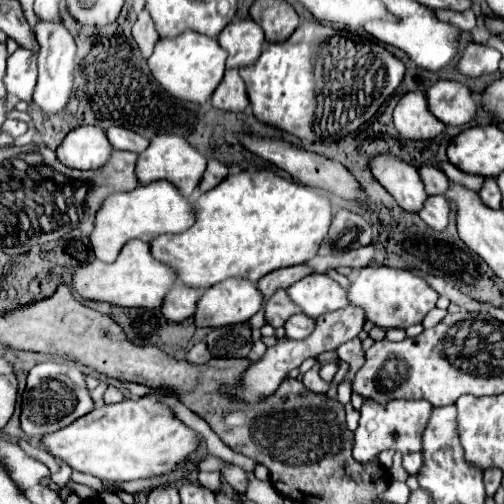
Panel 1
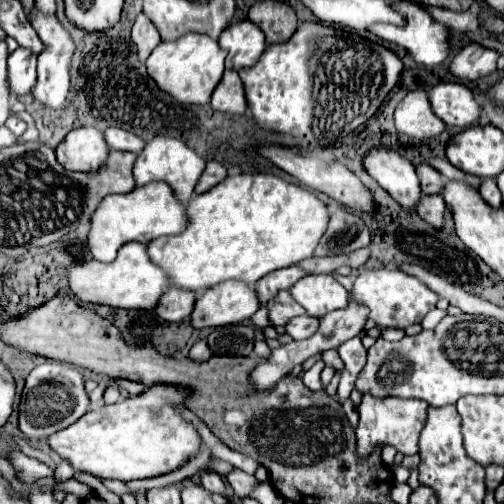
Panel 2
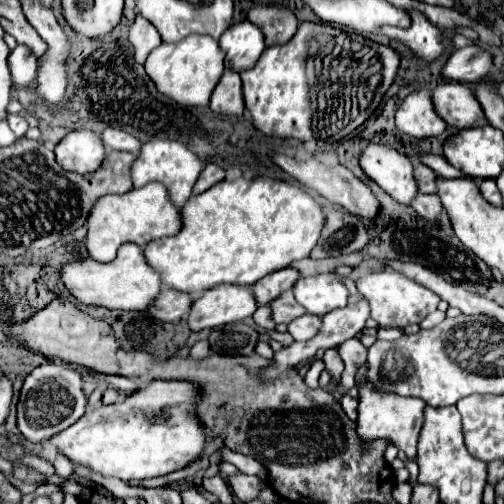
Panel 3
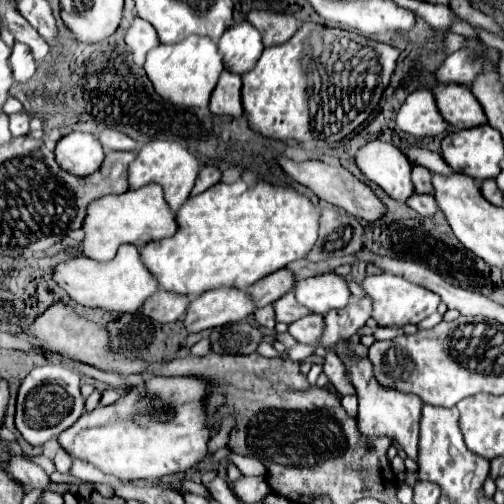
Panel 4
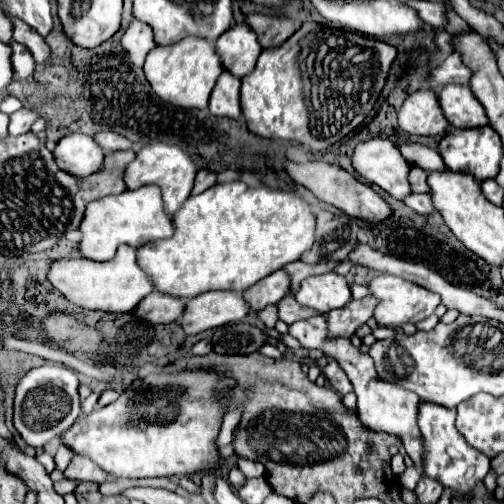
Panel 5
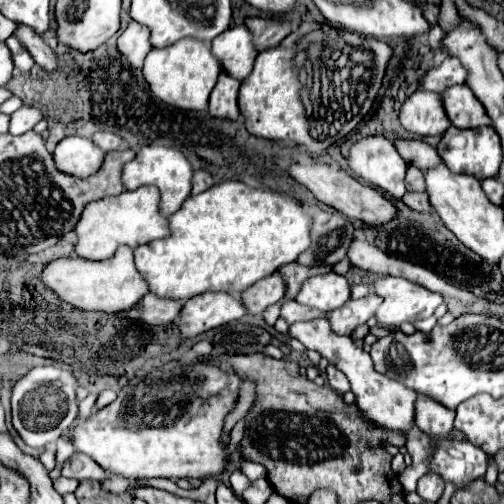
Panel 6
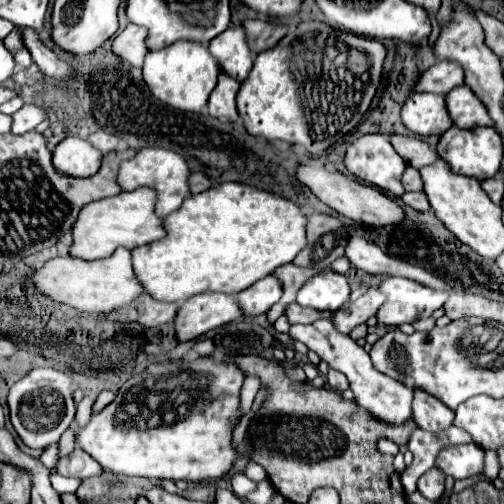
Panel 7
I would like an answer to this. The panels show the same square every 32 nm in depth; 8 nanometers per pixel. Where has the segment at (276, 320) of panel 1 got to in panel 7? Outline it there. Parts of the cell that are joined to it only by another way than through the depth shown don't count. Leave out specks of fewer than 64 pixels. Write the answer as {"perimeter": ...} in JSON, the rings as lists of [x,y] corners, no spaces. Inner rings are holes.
{"perimeter":[[[290,304],[286,310],[286,316],[290,320],[290,324],[308,324],[314,322],[318,318],[332,318],[330,312],[320,312],[320,310],[312,310],[312,308],[302,308],[300,304]]]}

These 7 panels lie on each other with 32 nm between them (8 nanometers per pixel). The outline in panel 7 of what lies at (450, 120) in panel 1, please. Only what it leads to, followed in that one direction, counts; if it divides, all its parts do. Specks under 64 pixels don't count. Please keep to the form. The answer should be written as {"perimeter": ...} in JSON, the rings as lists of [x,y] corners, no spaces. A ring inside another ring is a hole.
{"perimeter":[[[460,86],[446,94],[446,106],[450,118],[458,128],[478,128],[478,126],[494,126],[488,110],[478,100],[478,96],[468,88]]]}

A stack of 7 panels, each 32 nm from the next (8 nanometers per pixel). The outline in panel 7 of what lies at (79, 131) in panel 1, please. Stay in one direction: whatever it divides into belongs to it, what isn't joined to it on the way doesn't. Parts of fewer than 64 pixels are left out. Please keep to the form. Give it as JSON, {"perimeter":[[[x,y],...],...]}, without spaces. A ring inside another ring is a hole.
{"perimeter":[[[64,138],[54,150],[54,166],[60,174],[88,178],[98,172],[102,152],[98,152],[88,140]]]}

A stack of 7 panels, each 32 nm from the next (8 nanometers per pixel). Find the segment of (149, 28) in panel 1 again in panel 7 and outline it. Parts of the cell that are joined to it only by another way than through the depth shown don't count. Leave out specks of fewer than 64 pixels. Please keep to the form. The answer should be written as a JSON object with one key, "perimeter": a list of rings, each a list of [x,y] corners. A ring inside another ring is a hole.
{"perimeter":[[[128,24],[112,42],[112,52],[132,64],[134,68],[142,68],[142,62],[144,62],[144,56],[148,52],[146,44],[144,44],[144,38],[146,38],[146,30],[136,26],[136,24]]]}

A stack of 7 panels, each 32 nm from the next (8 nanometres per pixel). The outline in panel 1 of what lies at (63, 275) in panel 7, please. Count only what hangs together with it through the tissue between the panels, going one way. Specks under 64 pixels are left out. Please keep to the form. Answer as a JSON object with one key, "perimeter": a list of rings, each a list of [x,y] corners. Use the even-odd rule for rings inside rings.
{"perimeter":[[[130,240],[118,254],[118,258],[112,264],[92,260],[90,264],[84,264],[72,272],[70,288],[84,300],[96,300],[96,302],[108,302],[114,306],[124,308],[158,308],[168,294],[168,290],[174,286],[176,274],[156,262],[150,254],[150,246],[142,240]]]}

